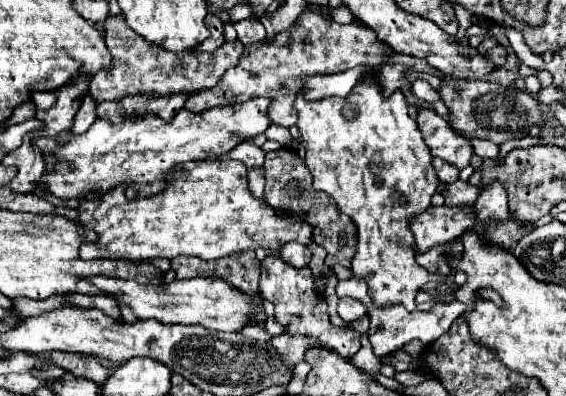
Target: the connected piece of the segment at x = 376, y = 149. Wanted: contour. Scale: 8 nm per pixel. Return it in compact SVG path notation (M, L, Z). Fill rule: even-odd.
M366 74L354 90L338 100L304 100L302 90L294 100L294 108L298 110L298 130L302 134L306 146L306 166L314 174L314 188L330 194L338 208L348 214L358 228L358 252L352 258L354 276L362 276L368 282L368 294L376 306L392 306L404 304L408 311L416 308L414 296L426 282L442 282L440 276L430 274L416 262L414 236L410 234L408 220L430 206L430 198L438 188L438 178L432 170L432 156L424 138L416 126L416 122L408 114L406 98L400 90L392 96L384 96L382 86L378 82L378 74ZM398 196L404 196L408 202L400 204Z

